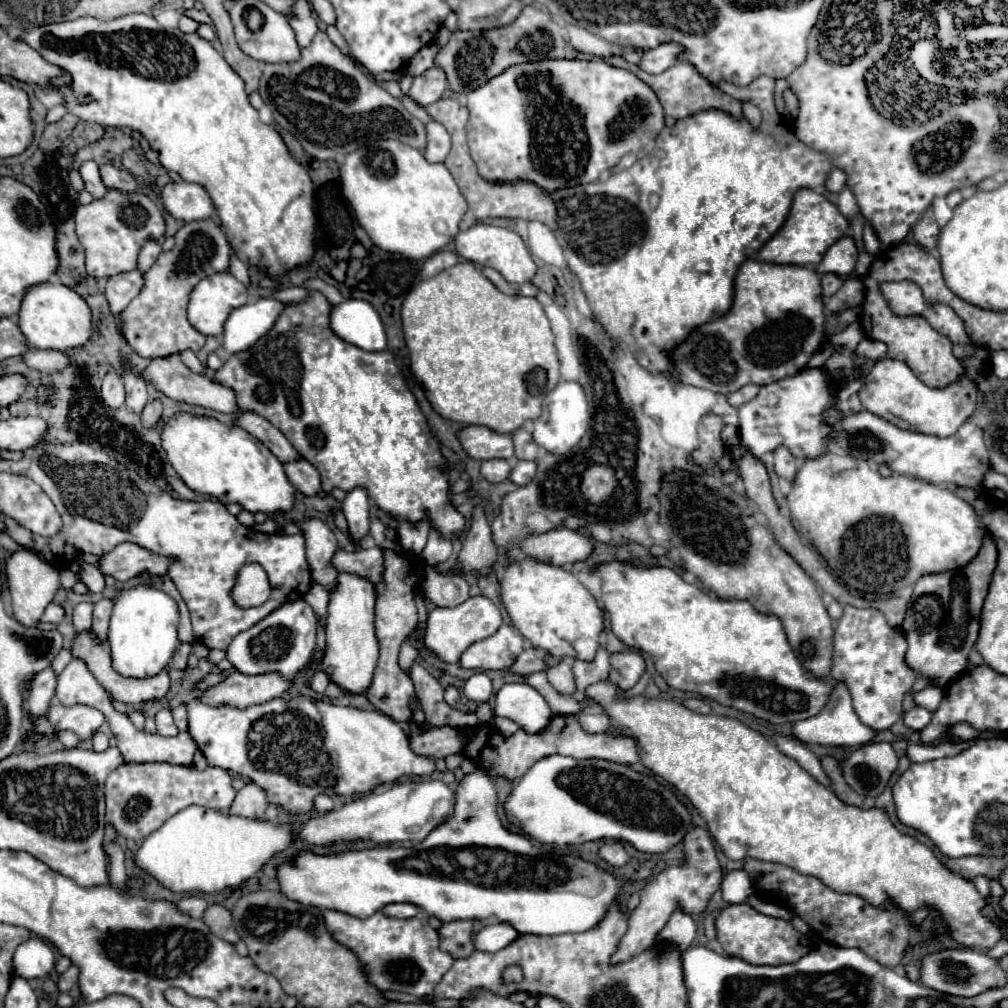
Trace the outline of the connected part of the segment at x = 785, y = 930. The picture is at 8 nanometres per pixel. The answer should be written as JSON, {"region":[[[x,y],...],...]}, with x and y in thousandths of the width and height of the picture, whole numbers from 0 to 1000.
{"region":[[[741,896],[719,900],[713,906],[709,920],[711,920],[711,932],[717,938],[719,945],[725,949],[733,949],[745,957],[789,955],[807,941],[807,936],[803,934],[803,930],[795,928],[783,914],[757,908]]]}

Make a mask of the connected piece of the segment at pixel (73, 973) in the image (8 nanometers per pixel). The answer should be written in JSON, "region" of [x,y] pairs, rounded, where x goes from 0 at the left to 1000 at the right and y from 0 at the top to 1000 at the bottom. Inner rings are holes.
{"region":[[[70,957],[70,959],[59,969],[59,983],[66,985],[66,983],[76,975],[76,971],[78,971],[78,961],[76,961],[76,957]]]}

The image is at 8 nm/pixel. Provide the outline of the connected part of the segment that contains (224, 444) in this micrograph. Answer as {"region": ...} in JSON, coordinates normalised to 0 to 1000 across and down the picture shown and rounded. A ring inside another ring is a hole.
{"region":[[[176,410],[162,420],[160,428],[160,441],[166,449],[168,459],[176,467],[176,471],[195,489],[203,489],[213,493],[219,499],[237,499],[243,507],[249,509],[263,509],[271,511],[275,507],[287,507],[293,495],[293,483],[287,479],[281,461],[275,459],[275,453],[251,432],[235,422],[225,422],[215,418],[213,414],[201,414],[191,410]]]}

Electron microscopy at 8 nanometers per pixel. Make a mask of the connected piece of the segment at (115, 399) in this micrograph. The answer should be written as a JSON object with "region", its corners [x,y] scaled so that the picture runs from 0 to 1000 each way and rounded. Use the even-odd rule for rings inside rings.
{"region":[[[108,366],[106,372],[102,374],[100,396],[108,406],[116,406],[124,400],[124,386],[122,386],[122,376],[118,366]]]}

